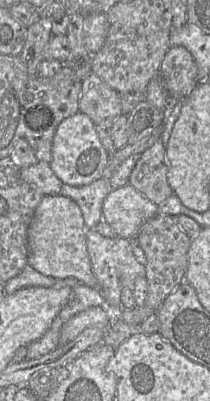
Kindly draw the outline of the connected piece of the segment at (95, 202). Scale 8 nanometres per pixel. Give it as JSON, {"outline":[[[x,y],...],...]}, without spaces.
{"outline":[[[101,177],[84,186],[63,184],[60,194],[71,198],[79,205],[86,227],[93,229],[103,219],[103,202],[112,190],[109,178]]]}

